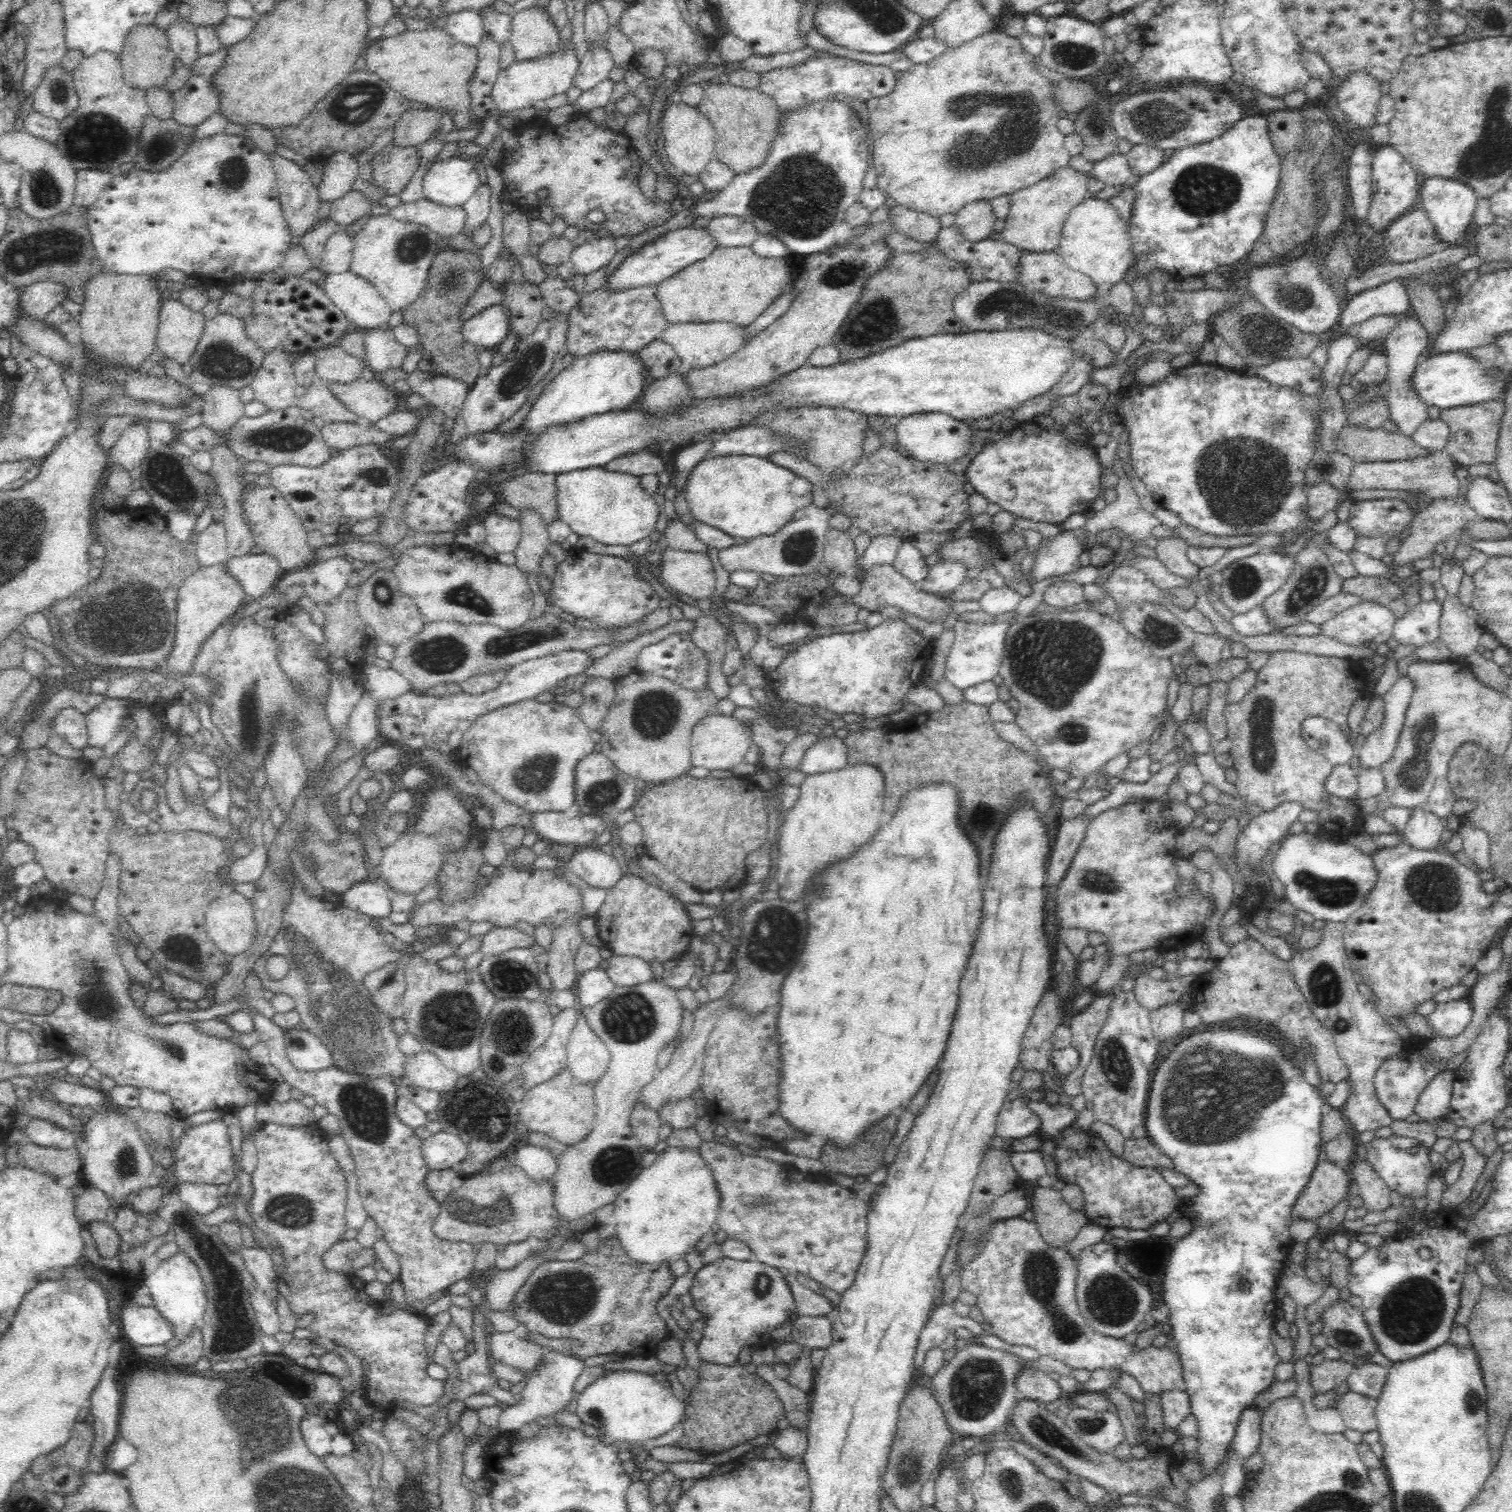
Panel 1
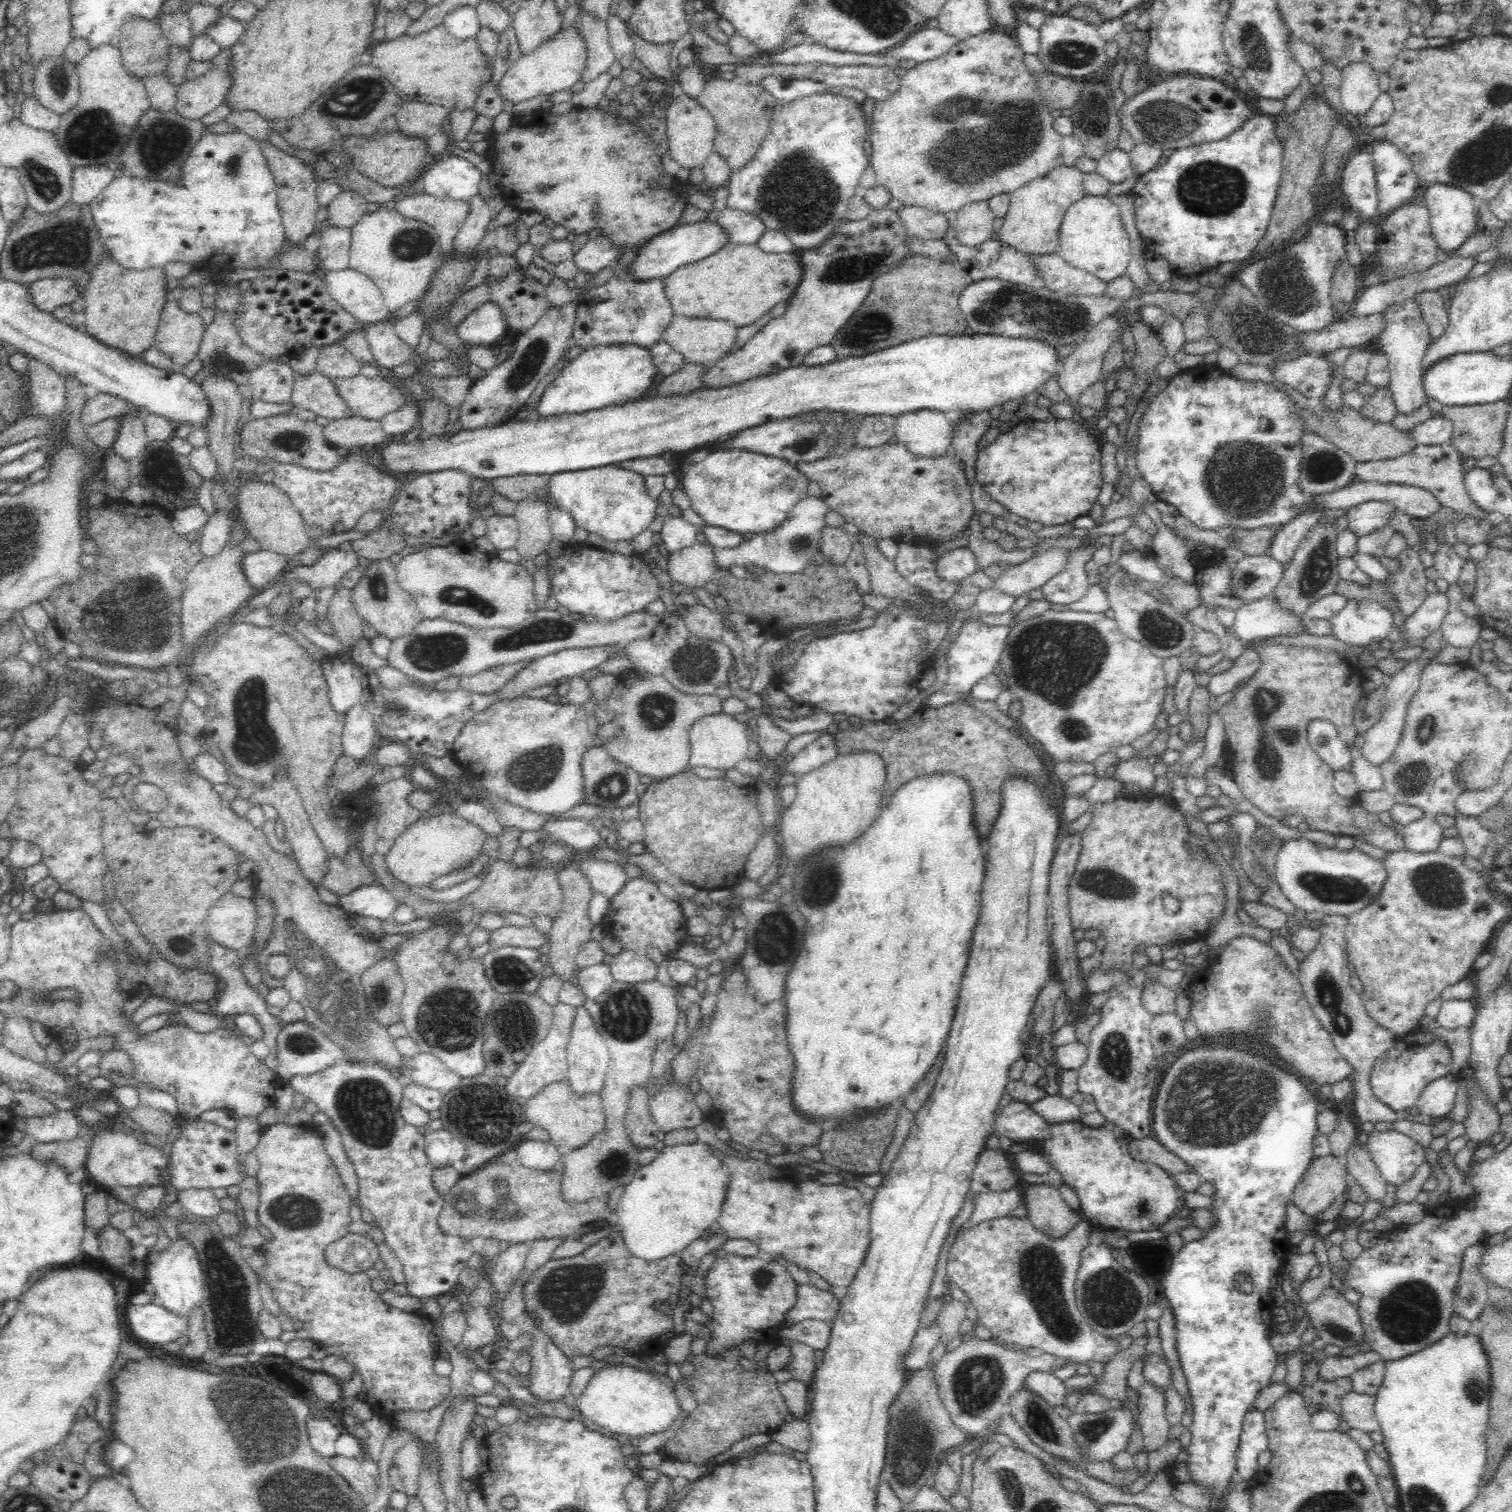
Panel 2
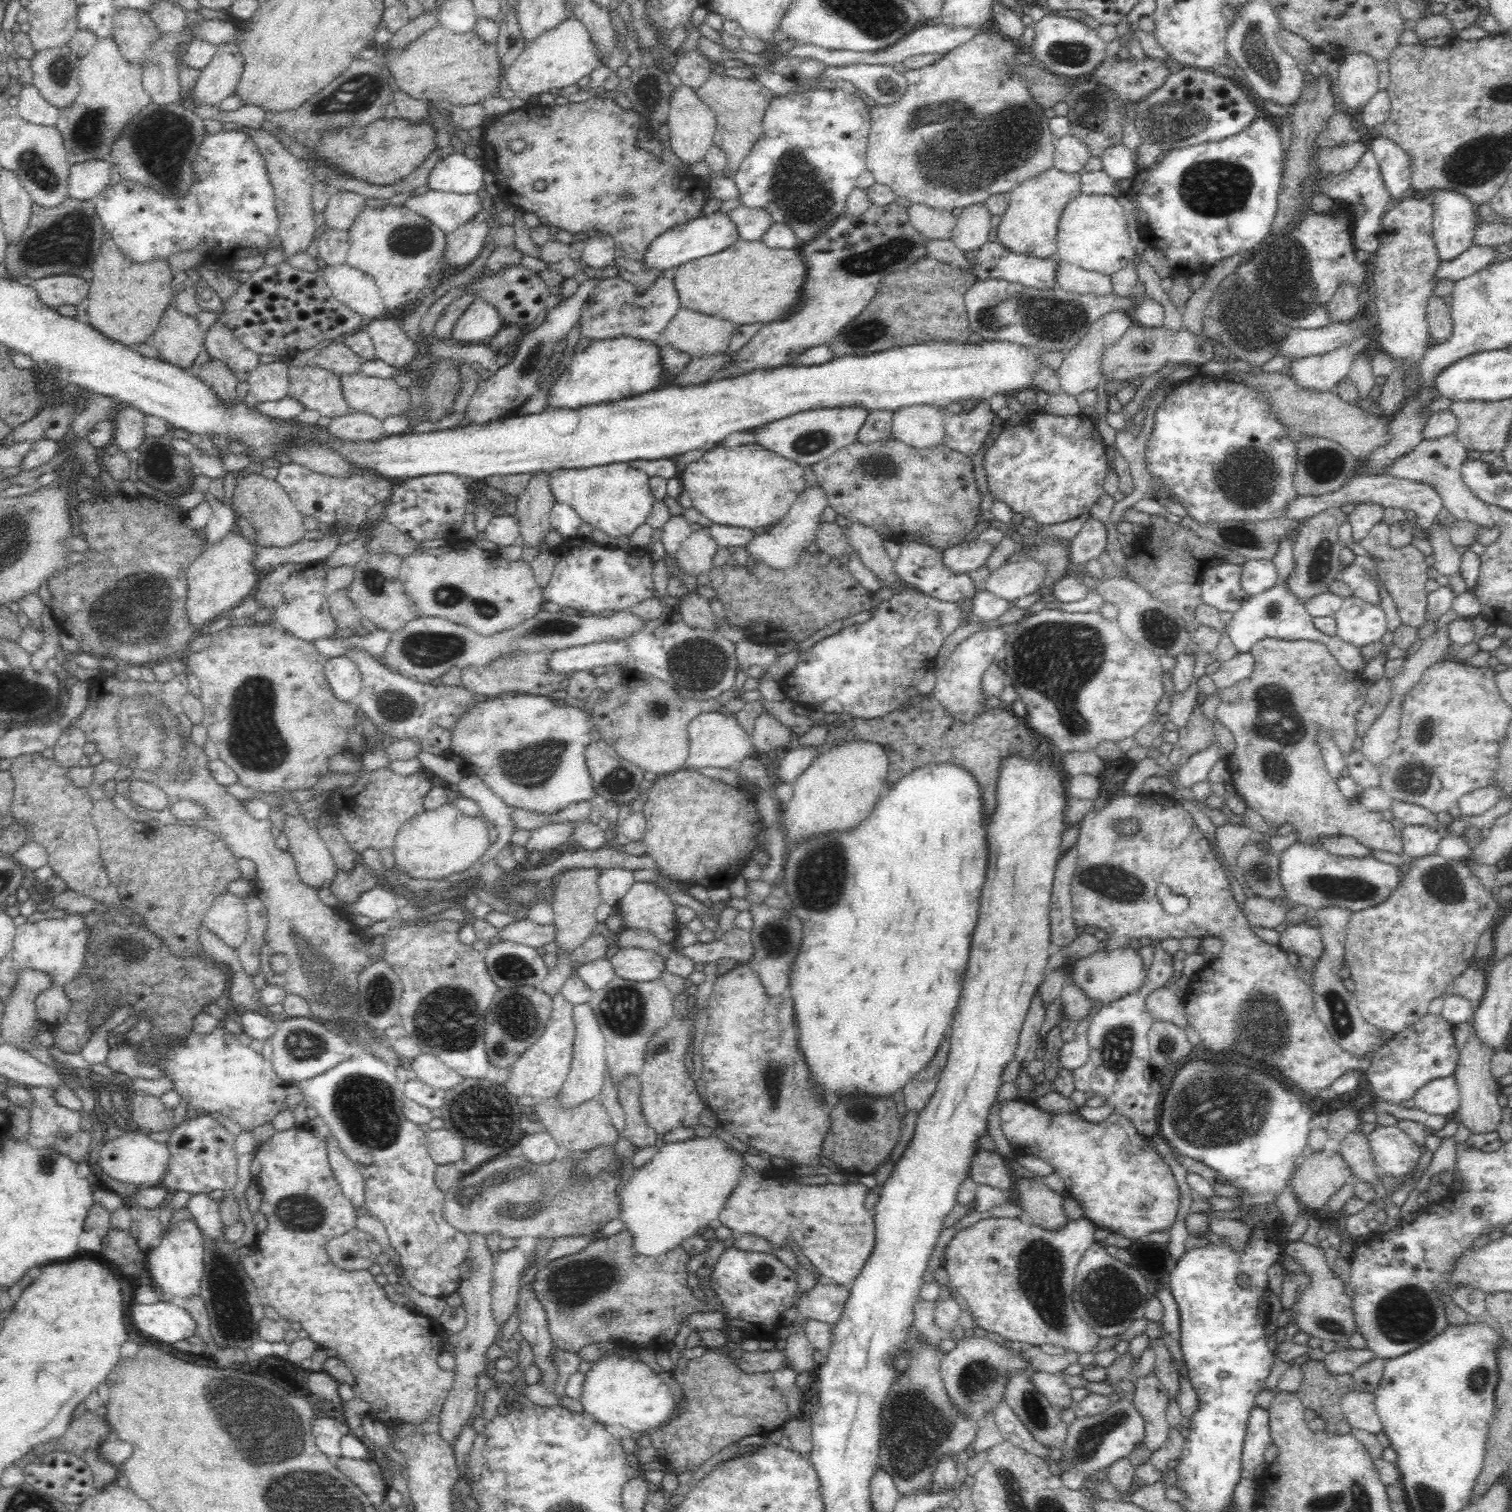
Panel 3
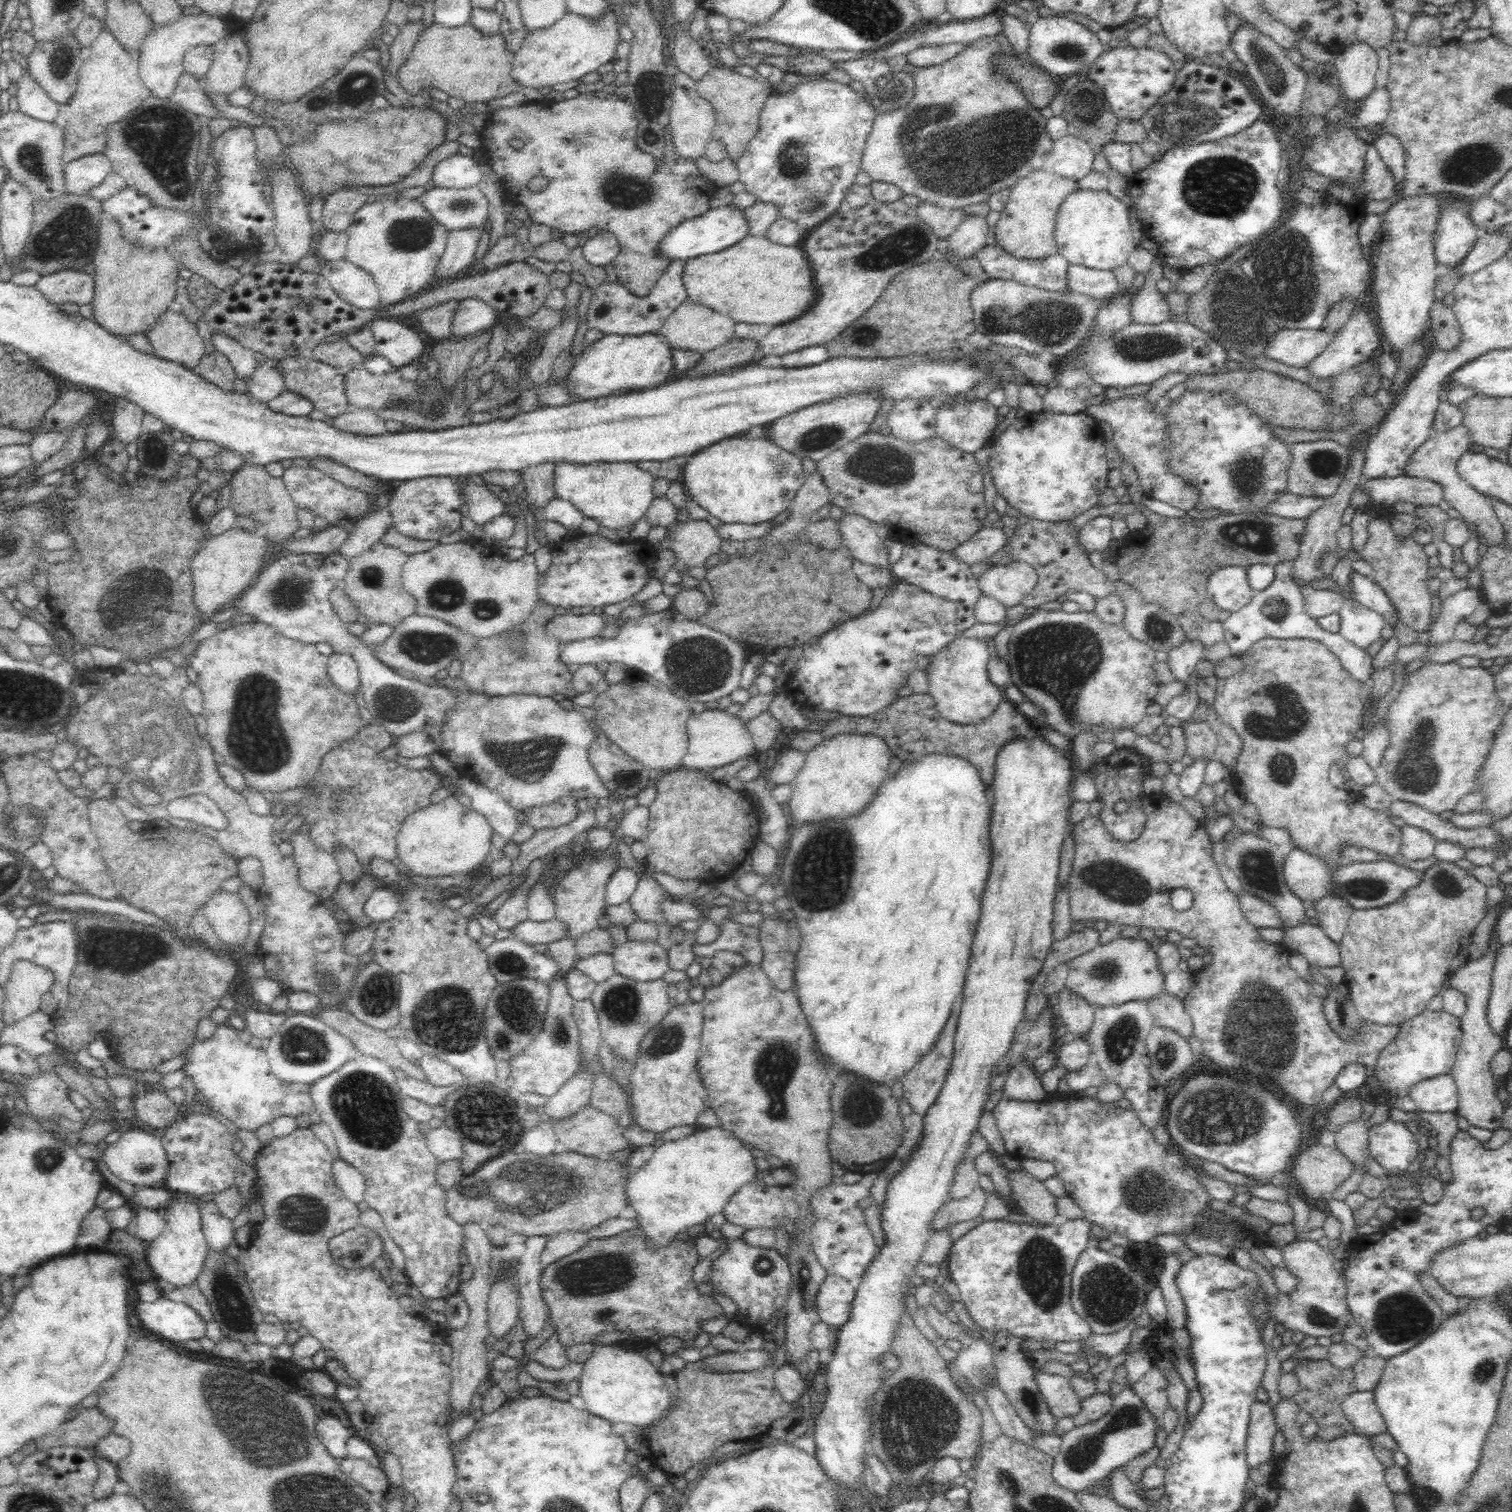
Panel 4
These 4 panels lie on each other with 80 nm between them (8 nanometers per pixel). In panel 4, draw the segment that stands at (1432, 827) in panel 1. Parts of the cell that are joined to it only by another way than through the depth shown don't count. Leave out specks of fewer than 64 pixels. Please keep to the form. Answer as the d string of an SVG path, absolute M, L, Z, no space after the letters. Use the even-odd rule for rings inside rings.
M1417 826L1401 828L1400 854L1406 860L1426 860L1433 855L1437 840L1431 832Z

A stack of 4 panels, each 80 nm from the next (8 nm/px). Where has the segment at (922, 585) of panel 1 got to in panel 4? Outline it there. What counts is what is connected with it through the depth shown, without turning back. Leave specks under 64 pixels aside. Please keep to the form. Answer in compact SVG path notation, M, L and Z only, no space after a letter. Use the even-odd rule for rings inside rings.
M1001 525L982 527L977 530L966 542L954 548L952 553L958 561L968 565L986 562L989 556L998 552L1007 542Z

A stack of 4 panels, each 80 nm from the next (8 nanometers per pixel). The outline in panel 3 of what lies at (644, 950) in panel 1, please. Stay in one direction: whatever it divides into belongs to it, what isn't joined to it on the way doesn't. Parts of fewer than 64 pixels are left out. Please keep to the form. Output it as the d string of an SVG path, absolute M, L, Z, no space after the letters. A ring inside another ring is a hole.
M634 881L616 904L624 930L640 930L653 934L660 944L673 945L682 927L675 917L676 906L668 899L663 886L650 882Z

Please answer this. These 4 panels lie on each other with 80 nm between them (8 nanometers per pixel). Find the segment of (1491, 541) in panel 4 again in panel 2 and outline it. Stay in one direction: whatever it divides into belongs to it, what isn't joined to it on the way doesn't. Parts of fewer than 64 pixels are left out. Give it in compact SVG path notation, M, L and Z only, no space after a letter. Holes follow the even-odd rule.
M1449 441L1434 446L1417 444L1408 454L1403 454L1398 458L1356 463L1353 480L1426 489L1440 501L1441 506L1459 512L1462 517L1472 514L1476 519L1486 518L1489 514L1478 508L1478 505L1468 497L1468 491L1466 491L1463 481L1462 462L1462 457L1458 455L1458 451L1450 445Z

